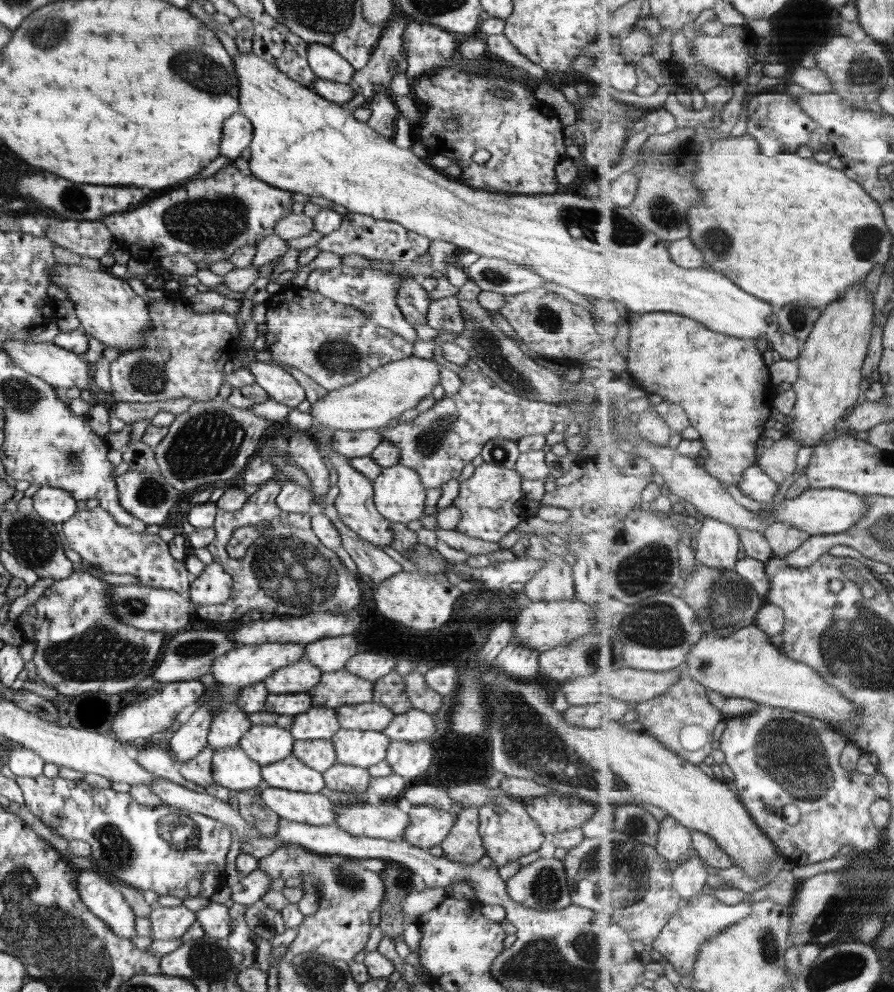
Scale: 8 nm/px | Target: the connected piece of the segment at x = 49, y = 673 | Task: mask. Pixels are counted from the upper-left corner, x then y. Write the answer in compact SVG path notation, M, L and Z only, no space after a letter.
M74 571L71 577L56 581L53 586L46 588L38 601L23 611L16 620L24 642L36 646L33 660L37 676L48 686L58 690L60 695L73 697L85 692L116 695L136 688L140 680L152 674L162 648L169 639L169 636L162 632L144 632L124 624L115 613L114 607L111 607L107 595L109 588L113 588L112 584L106 584L98 576Z

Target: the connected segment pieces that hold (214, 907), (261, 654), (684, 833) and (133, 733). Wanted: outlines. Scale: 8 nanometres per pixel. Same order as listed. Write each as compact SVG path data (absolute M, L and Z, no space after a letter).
M210 899L210 903L195 912L196 921L201 924L206 936L212 939L226 939L231 933L229 908L223 902Z
M266 643L258 646L240 646L235 650L219 656L212 665L211 672L214 673L216 684L236 685L244 687L253 685L270 676L273 672L280 670L280 667L294 664L304 658L304 644L280 644Z
M668 815L663 820L657 847L671 861L682 860L682 856L686 856L695 848L693 828L675 816Z
M199 679L187 680L167 684L162 687L156 695L148 697L142 701L131 702L126 705L118 714L112 723L112 732L114 736L126 744L128 741L135 742L149 742L149 738L155 732L166 731L182 708L196 704L200 697L205 693L204 684Z

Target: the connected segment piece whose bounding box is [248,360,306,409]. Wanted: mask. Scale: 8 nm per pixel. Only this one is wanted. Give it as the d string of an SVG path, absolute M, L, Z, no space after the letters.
M256 360L249 364L248 369L255 374L256 383L268 393L272 400L286 404L291 409L297 409L298 405L306 400L306 393L296 378L279 365Z

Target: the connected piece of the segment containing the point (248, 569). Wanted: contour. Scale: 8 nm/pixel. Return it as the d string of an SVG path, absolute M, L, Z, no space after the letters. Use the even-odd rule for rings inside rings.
M270 479L258 486L258 491L248 497L244 507L237 512L216 510L215 540L206 546L216 564L233 579L233 589L221 605L200 605L196 614L208 621L226 622L240 619L250 610L259 610L271 617L299 617L316 611L347 613L360 604L362 592L357 577L342 564L342 560L314 535L309 513L283 512L276 505L281 481ZM268 524L254 542L245 558L234 559L227 553L227 545L234 530L244 526Z

